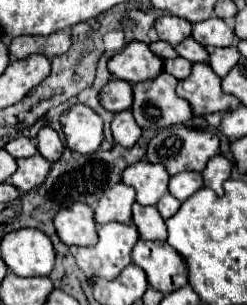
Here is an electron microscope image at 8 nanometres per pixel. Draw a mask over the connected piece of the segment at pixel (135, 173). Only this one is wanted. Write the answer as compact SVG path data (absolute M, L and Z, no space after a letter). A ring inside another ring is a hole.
M139 160L123 170L123 182L135 188L139 204L153 206L167 192L169 174L165 168L161 168L161 164Z

